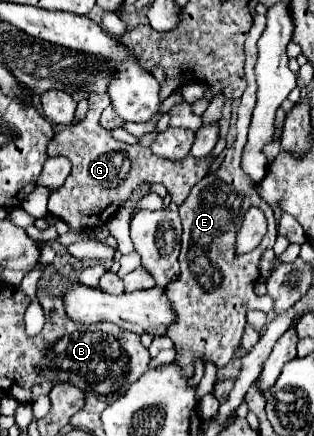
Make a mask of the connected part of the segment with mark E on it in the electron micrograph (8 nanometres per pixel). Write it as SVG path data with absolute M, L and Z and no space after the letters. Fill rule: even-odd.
M247 83L247 89L241 97L239 119L237 119L237 139L227 151L219 171L201 179L189 193L187 201L179 207L179 217L183 225L181 235L181 275L177 281L165 287L165 293L173 305L177 321L169 327L167 337L173 341L175 359L173 363L181 367L185 377L195 373L195 361L213 363L215 367L225 367L235 349L239 347L246 313L249 310L262 310L268 313L273 309L273 299L268 295L257 297L253 285L259 277L259 259L267 245L275 245L277 227L271 207L257 195L255 183L241 171L241 151L245 147L247 129L251 123L251 113L255 107L255 83ZM249 207L263 207L267 217L267 235L251 253L235 253L235 229L241 225L241 219Z

